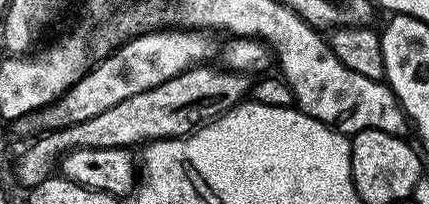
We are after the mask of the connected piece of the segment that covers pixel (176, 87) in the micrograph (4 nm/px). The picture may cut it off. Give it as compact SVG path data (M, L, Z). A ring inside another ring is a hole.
M217 64L194 66L192 70L159 84L159 88L139 92L139 96L130 96L115 104L115 108L107 108L107 112L91 116L91 120L42 133L34 141L38 142L30 150L23 151L21 159L16 159L16 181L22 182L25 188L38 186L44 178L54 173L64 154L79 148L137 148L137 145L140 147L142 144L159 142L162 138L187 138L221 114L234 110L250 94L250 75L222 70Z

